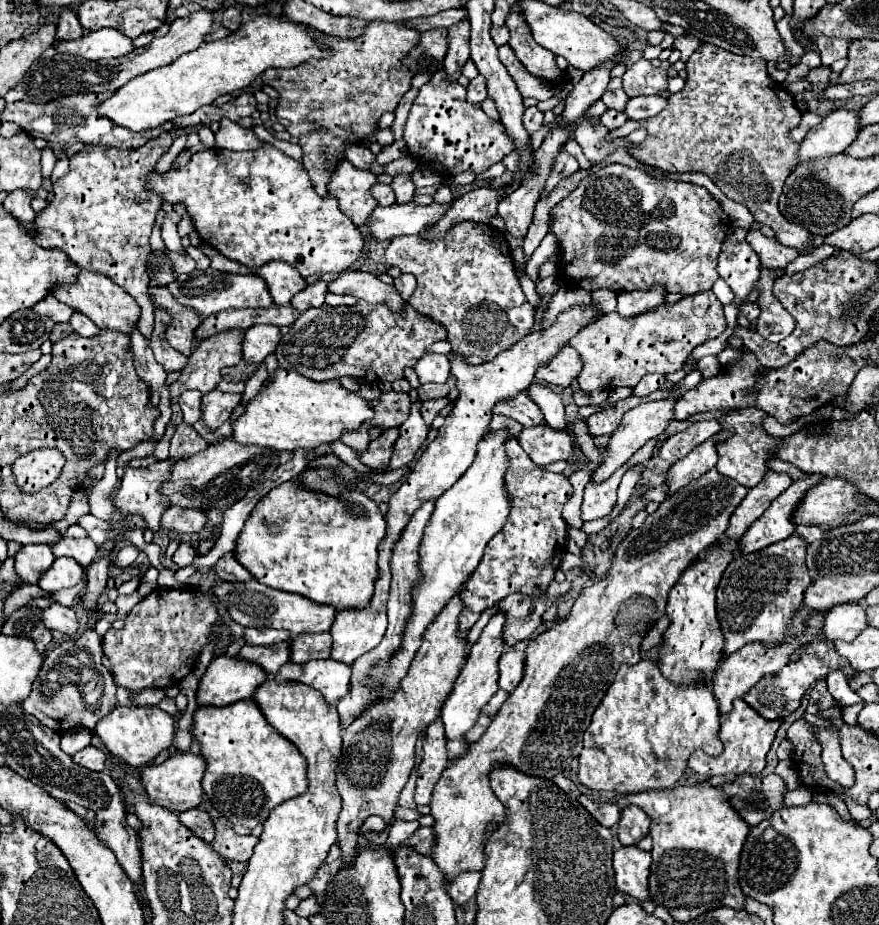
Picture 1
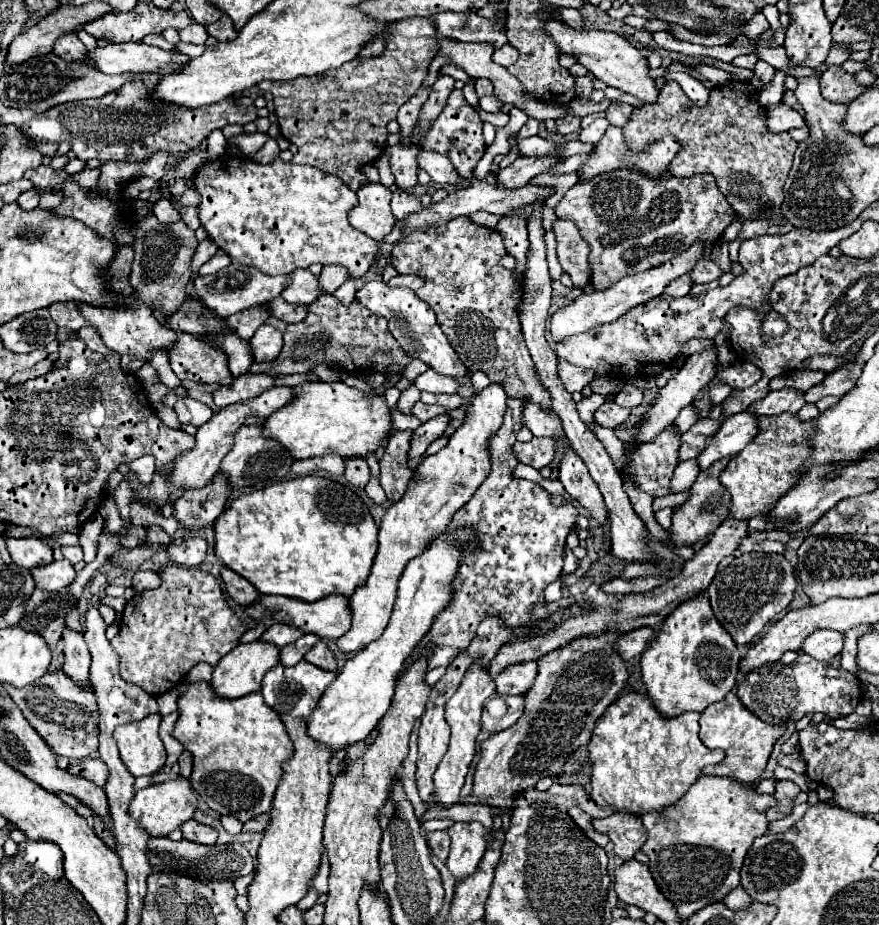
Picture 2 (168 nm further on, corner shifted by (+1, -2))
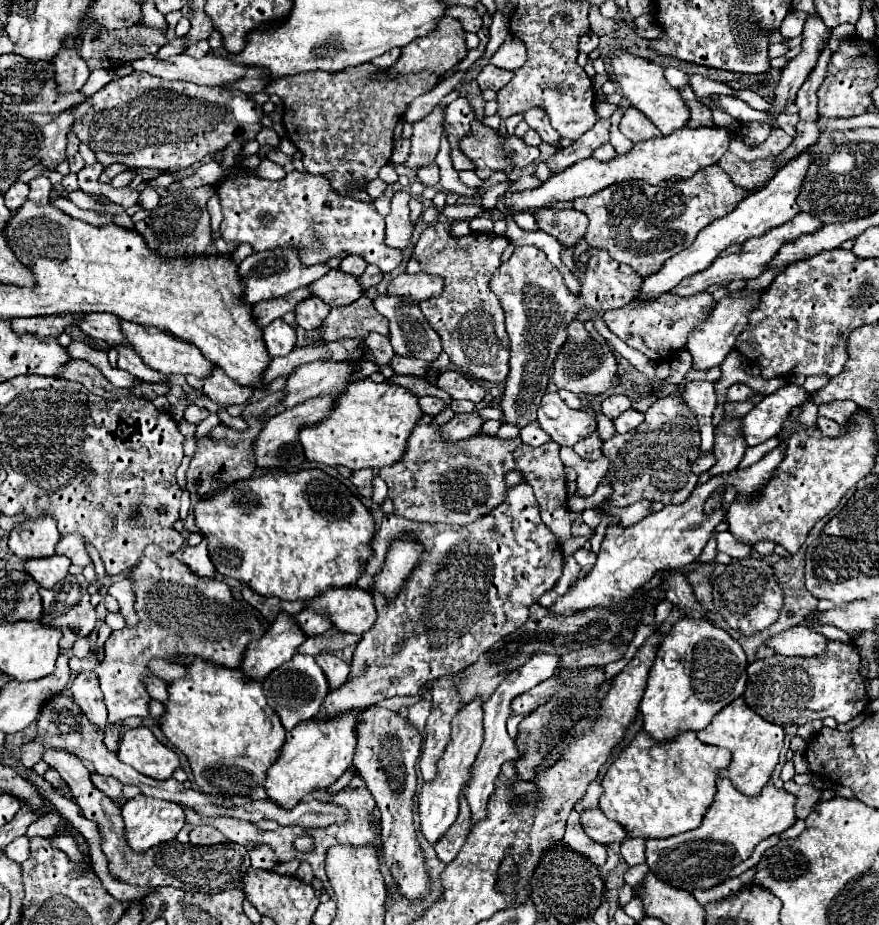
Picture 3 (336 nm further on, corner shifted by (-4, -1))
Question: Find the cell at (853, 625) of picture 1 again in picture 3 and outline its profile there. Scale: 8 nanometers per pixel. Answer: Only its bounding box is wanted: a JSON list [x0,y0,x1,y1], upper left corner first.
[764,625,826,657]

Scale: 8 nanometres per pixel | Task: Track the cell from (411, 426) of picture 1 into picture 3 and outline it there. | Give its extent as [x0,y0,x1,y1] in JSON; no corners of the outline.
[442,411,484,441]

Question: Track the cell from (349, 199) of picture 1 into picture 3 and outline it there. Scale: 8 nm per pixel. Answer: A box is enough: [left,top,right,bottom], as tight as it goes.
[386,191,414,249]

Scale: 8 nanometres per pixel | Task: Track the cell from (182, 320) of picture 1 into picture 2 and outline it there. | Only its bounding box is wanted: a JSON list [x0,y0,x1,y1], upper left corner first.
[169,332,233,386]

